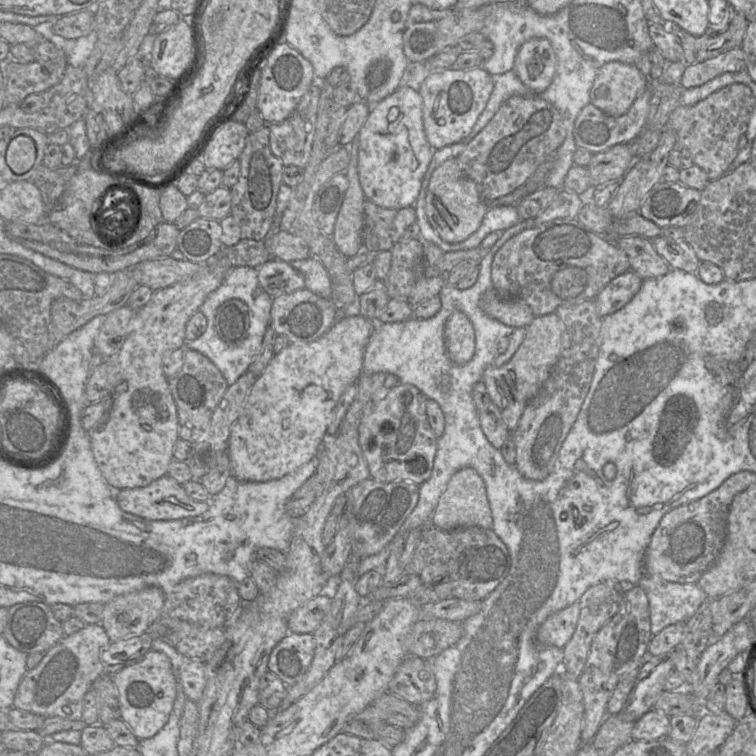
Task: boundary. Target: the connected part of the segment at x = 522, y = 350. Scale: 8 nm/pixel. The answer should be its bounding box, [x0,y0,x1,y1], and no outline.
[482,312,564,432]

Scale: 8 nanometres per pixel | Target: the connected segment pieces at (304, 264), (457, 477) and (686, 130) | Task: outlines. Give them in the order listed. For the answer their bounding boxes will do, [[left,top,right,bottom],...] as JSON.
[[289,256,332,298],[431,467,493,530],[666,83,754,181]]

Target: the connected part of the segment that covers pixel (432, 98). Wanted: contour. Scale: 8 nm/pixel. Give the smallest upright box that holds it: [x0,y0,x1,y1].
[422,67,494,149]

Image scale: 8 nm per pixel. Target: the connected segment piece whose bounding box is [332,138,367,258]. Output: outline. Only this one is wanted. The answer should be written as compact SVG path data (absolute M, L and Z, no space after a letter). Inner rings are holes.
M354 139L345 147L348 147L350 152L350 161L346 169L349 186L337 216L332 238L339 251L347 258L351 258L363 249L362 228L364 203L367 198L359 179L358 139Z

